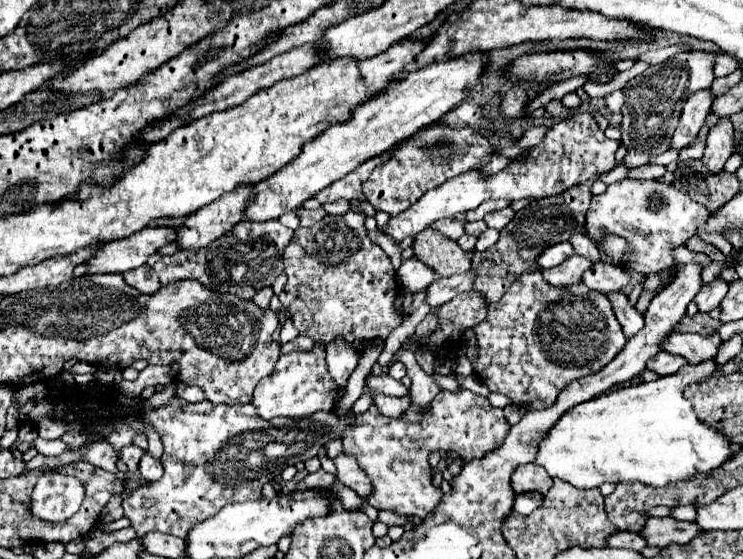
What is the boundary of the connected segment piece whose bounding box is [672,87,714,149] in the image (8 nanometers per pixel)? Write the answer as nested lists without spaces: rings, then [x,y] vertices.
[[[710,87],[700,89],[688,97],[684,113],[680,117],[680,125],[672,137],[672,149],[684,149],[690,141],[694,141],[710,111],[710,101],[714,101],[714,93]]]

